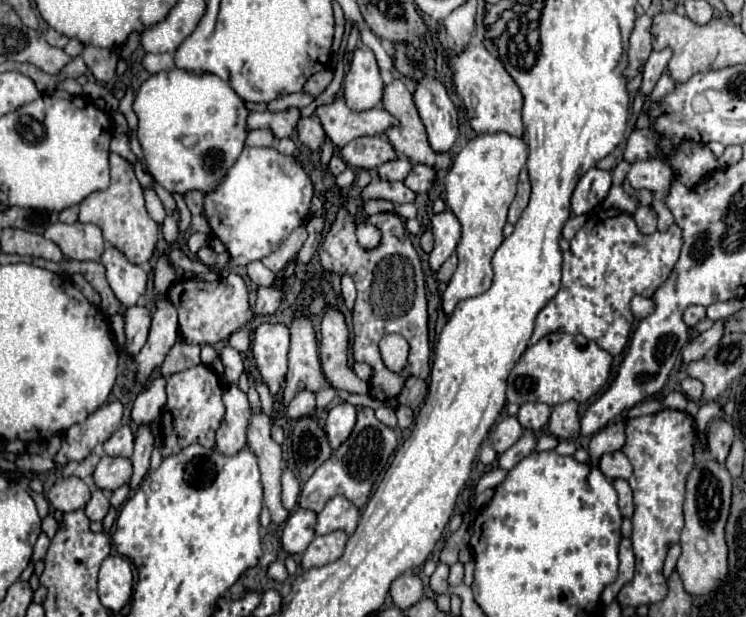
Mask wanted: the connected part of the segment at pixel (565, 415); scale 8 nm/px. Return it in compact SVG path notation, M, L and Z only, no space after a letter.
M570 400L564 404L556 404L548 422L550 434L562 440L576 440L580 436L580 420L578 420L578 402Z

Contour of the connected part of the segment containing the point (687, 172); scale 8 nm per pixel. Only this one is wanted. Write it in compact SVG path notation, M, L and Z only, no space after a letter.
M696 142L680 144L680 148L670 156L670 164L678 176L678 182L688 188L694 188L704 182L706 176L720 170L720 162L714 158L710 148Z

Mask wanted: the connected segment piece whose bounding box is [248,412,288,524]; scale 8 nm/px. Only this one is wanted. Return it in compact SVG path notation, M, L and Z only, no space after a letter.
M252 412L248 424L248 446L258 456L262 486L264 486L264 504L272 514L274 524L284 524L288 510L280 502L280 468L282 468L282 448L270 436L270 418L264 412Z

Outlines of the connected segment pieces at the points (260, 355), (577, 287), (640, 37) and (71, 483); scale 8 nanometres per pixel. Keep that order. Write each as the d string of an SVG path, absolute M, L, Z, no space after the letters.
M264 322L254 330L252 356L256 368L274 398L280 396L280 386L288 370L290 330L286 324Z
M610 208L592 214L570 240L570 250L564 252L560 292L540 310L530 344L558 330L568 334L580 332L602 350L620 356L628 346L634 322L630 310L632 296L652 296L670 276L676 256L680 256L680 228L676 224L668 232L644 236L626 212Z
M642 14L636 20L634 32L630 36L630 48L628 48L628 60L630 66L626 70L628 78L634 78L638 72L638 66L642 62L646 62L648 52L652 52L652 34L650 34L650 26L652 26L652 14Z
M76 476L64 478L62 482L54 484L48 492L50 504L62 512L84 508L84 504L88 502L88 496L90 496L90 488Z

